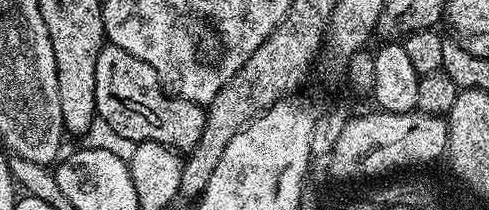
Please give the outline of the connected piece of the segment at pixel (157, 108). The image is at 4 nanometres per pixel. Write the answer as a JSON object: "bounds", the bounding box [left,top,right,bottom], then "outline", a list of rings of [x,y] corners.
{"bounds":[96,41,204,153],"outline":[[[109,41],[103,43],[96,57],[96,109],[98,117],[134,143],[156,141],[179,153],[188,153],[200,141],[200,133],[204,133],[203,104],[171,97],[152,65],[144,65],[144,61]]]}

